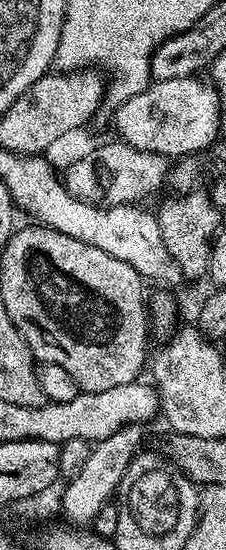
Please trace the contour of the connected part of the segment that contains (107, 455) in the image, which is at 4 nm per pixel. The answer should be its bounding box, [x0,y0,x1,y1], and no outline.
[61,425,142,527]

